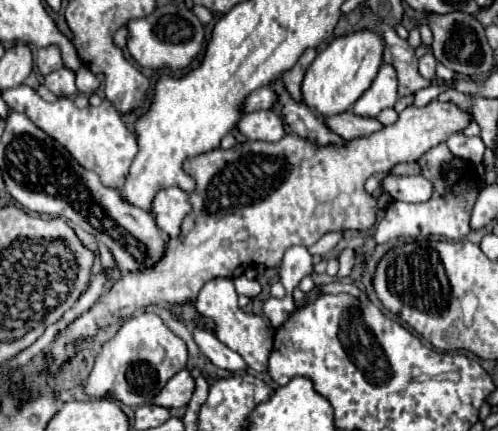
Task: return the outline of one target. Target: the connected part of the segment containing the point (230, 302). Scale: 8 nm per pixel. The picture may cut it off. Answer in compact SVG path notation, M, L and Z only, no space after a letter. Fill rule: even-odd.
M210 279L202 289L200 289L200 295L196 299L196 309L214 321L216 325L216 337L226 343L232 351L240 353L242 359L246 361L248 367L252 367L254 371L266 371L268 367L268 355L272 351L272 341L270 341L270 325L258 317L258 315L252 315L252 313L246 313L242 311L236 303L238 299L238 293L234 291L234 283L232 279Z

